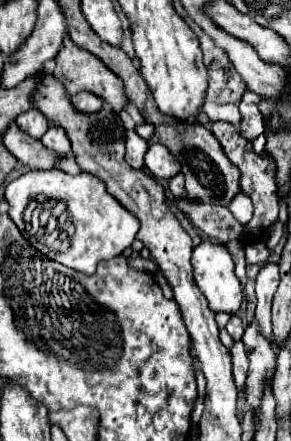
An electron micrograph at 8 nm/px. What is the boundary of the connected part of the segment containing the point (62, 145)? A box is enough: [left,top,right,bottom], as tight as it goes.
[41,126,71,158]

